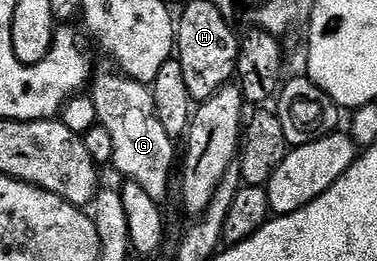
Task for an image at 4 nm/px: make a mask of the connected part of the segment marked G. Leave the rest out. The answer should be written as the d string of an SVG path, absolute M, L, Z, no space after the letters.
M100 72L92 79L91 95L95 102L98 123L107 127L114 139L112 167L130 183L143 187L157 204L162 205L166 203L169 192L176 145L155 114L152 89L124 74Z

